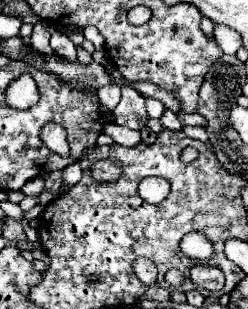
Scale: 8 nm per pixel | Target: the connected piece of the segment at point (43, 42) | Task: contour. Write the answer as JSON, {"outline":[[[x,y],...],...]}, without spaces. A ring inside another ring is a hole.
{"outline":[[[38,21],[36,25],[34,25],[34,31],[32,31],[32,47],[36,47],[36,51],[40,51],[40,53],[44,53],[44,55],[56,55],[54,53],[54,49],[50,47],[50,27],[48,27],[48,23],[44,23],[44,21]]]}

